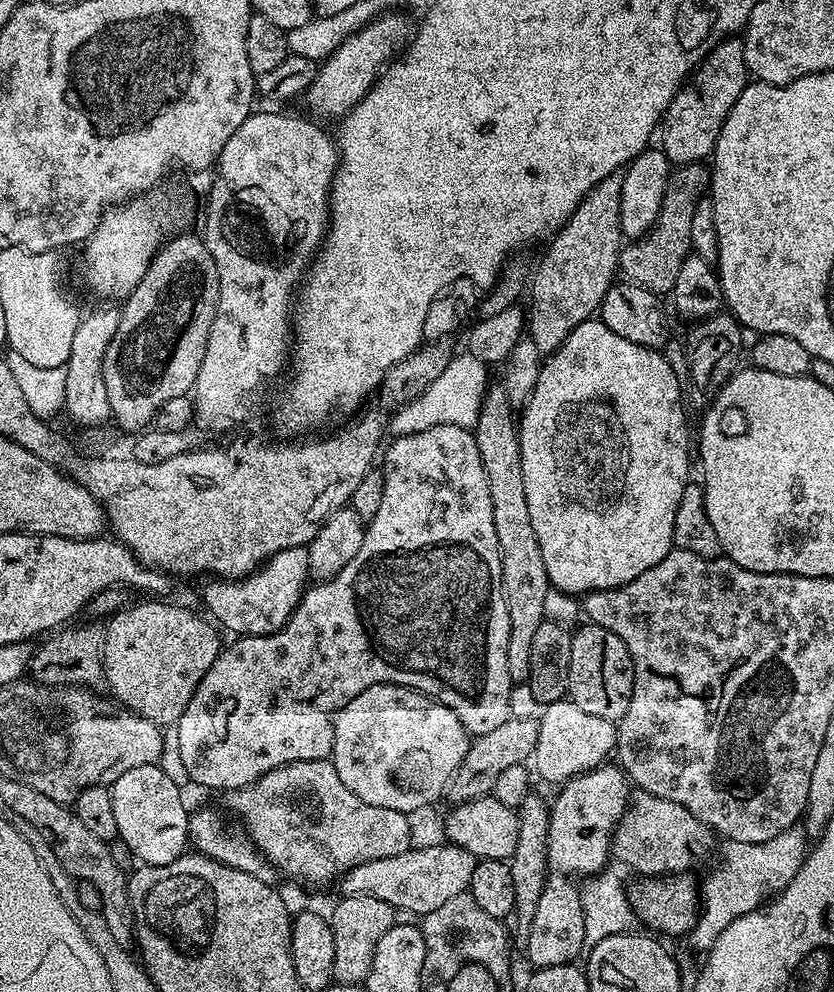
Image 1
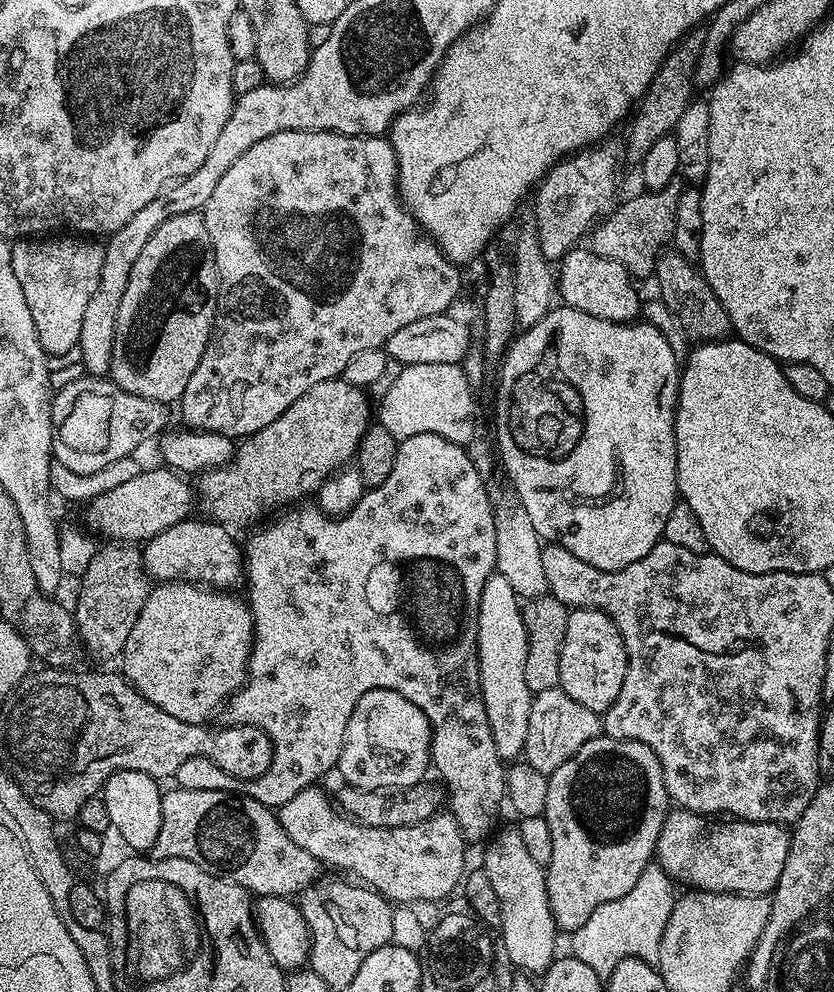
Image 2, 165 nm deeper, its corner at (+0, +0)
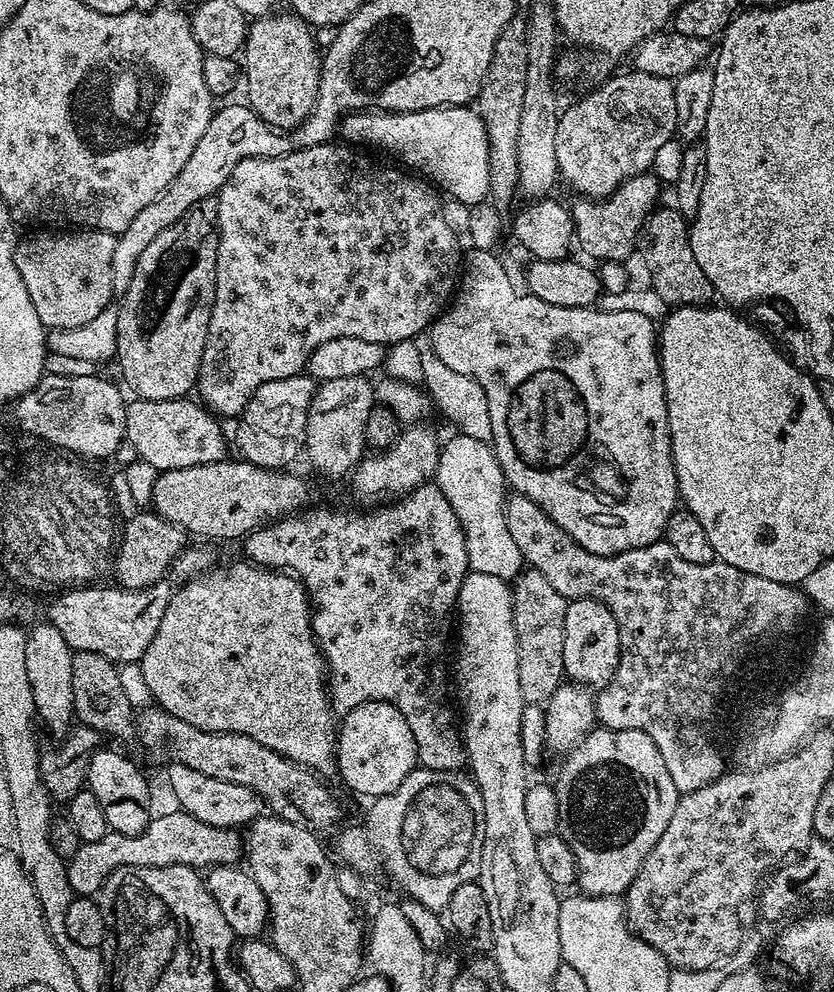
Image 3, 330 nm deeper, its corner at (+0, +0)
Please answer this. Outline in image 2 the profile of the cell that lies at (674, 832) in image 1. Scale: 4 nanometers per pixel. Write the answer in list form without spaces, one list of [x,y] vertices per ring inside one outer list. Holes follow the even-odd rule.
[[[683,810],[669,811],[656,843],[655,863],[673,881],[702,892],[736,892],[739,896],[762,896],[771,893],[782,866],[790,854],[792,838],[783,824],[729,819],[728,824],[709,823],[703,815]]]

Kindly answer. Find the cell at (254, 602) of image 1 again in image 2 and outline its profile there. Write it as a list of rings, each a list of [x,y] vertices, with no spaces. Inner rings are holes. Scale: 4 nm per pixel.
[[[189,518],[170,526],[170,530],[162,530],[154,538],[150,538],[143,545],[142,559],[144,569],[149,577],[156,582],[171,582],[182,580],[186,584],[198,584],[207,586],[213,590],[232,590],[236,583],[241,583],[246,572],[246,557],[241,545],[236,545],[236,540],[231,536],[229,529],[225,525],[217,524],[207,518]]]

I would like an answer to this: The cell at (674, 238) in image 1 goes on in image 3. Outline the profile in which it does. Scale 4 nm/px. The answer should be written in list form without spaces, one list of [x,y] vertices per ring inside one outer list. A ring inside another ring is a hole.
[[[631,176],[622,182],[607,196],[597,202],[592,198],[576,198],[570,204],[574,240],[588,256],[593,256],[596,262],[624,262],[627,256],[637,251],[640,233],[644,223],[657,207],[656,199],[660,196],[662,185],[655,176]]]

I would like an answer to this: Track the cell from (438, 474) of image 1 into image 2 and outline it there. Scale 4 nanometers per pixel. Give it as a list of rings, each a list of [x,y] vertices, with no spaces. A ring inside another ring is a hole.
[[[414,434],[399,441],[399,446],[398,458],[394,458],[394,470],[390,470],[386,482],[382,482],[382,486],[377,488],[367,489],[364,497],[345,516],[329,518],[315,503],[292,506],[283,513],[285,516],[281,520],[266,525],[248,545],[243,545],[242,551],[246,557],[246,584],[247,580],[249,584],[246,600],[252,609],[252,653],[248,659],[248,679],[240,689],[228,697],[223,712],[225,711],[225,721],[257,724],[272,739],[272,765],[259,780],[235,780],[230,774],[226,774],[226,770],[214,766],[214,762],[210,762],[205,756],[190,758],[182,762],[182,766],[178,766],[176,771],[174,780],[179,787],[186,790],[234,792],[254,798],[267,808],[278,810],[286,802],[290,802],[294,794],[313,787],[331,768],[333,771],[339,765],[342,742],[346,738],[346,726],[350,722],[350,714],[354,714],[354,706],[358,706],[358,698],[375,688],[385,688],[402,694],[402,698],[414,702],[414,706],[418,706],[418,710],[426,714],[432,727],[430,764],[434,772],[441,776],[439,779],[446,789],[447,807],[458,822],[465,841],[484,842],[493,835],[497,827],[496,819],[500,816],[500,807],[503,809],[506,804],[506,764],[500,759],[494,746],[494,734],[490,734],[490,722],[486,718],[486,706],[482,702],[476,635],[482,586],[486,586],[486,582],[498,568],[494,503],[492,504],[491,498],[488,497],[488,488],[484,485],[487,484],[485,477],[481,476],[474,466],[474,462],[468,456],[467,447],[450,442],[438,434]]]

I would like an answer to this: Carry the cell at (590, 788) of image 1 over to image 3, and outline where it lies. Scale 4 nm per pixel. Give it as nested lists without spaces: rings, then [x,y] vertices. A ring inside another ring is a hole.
[[[597,726],[589,732],[588,737],[578,747],[571,749],[567,756],[569,756],[568,761],[561,768],[560,777],[554,780],[560,818],[558,835],[568,843],[570,850],[574,850],[576,865],[580,868],[579,891],[590,897],[623,897],[628,891],[630,882],[634,882],[642,862],[646,862],[646,854],[650,854],[650,850],[654,850],[654,842],[658,842],[658,838],[662,838],[662,830],[666,830],[670,817],[674,814],[674,806],[678,806],[682,793],[674,786],[674,778],[670,778],[670,770],[666,770],[666,761],[662,758],[662,754],[658,754],[658,746],[654,746],[650,734],[642,734],[642,730],[618,730],[616,732],[612,728]]]

